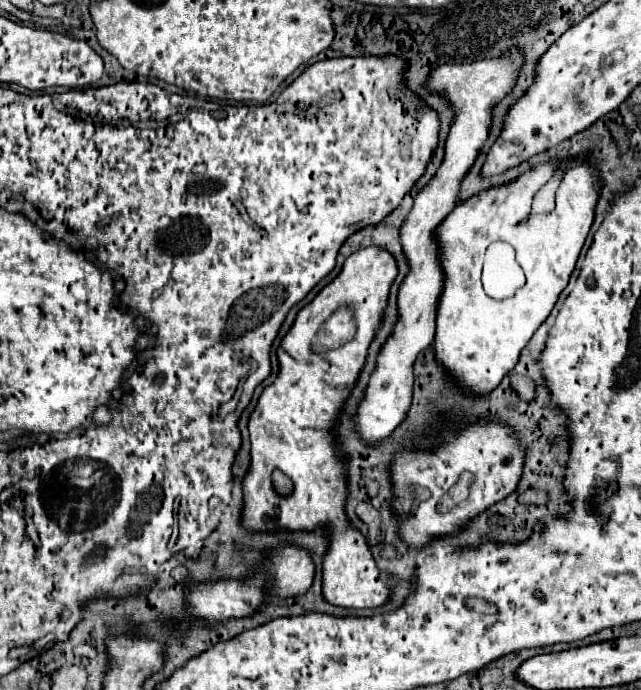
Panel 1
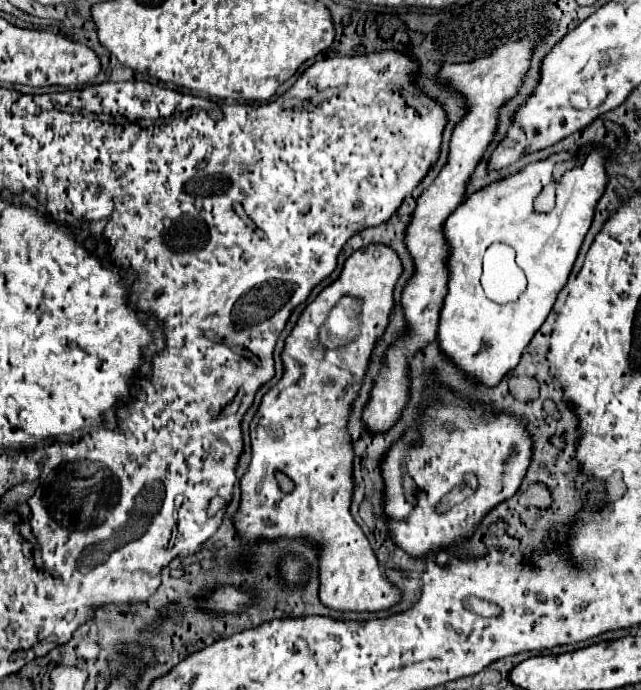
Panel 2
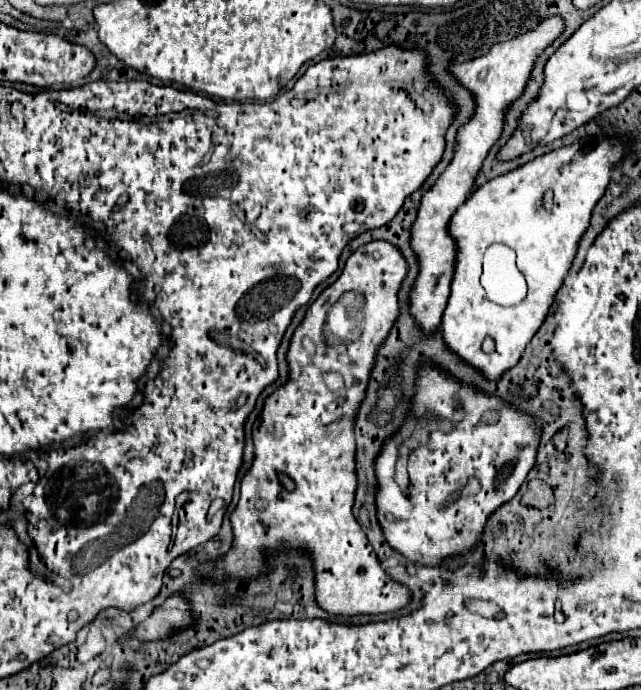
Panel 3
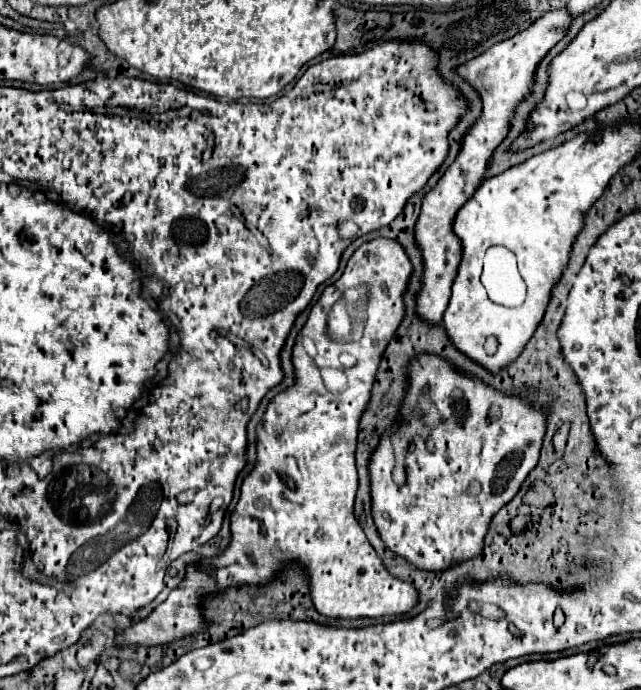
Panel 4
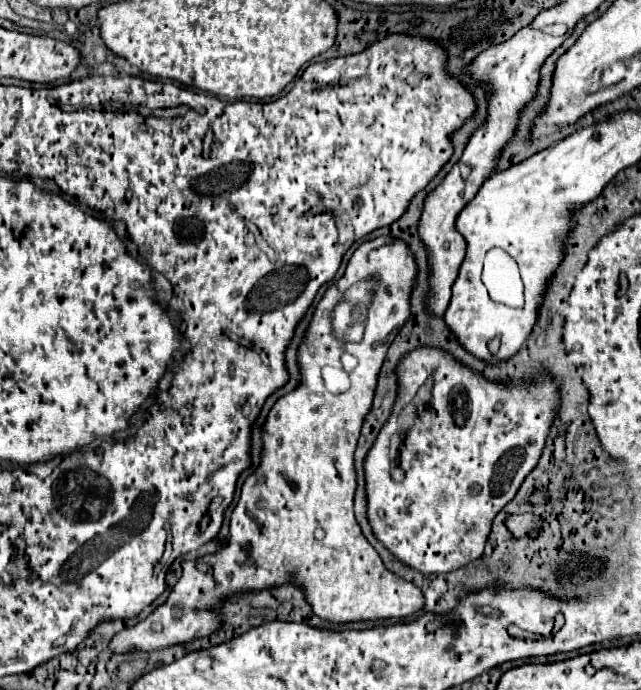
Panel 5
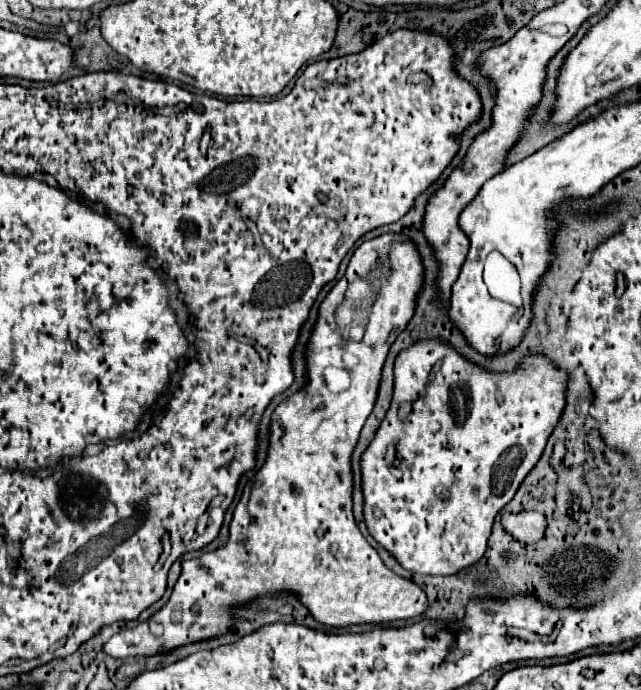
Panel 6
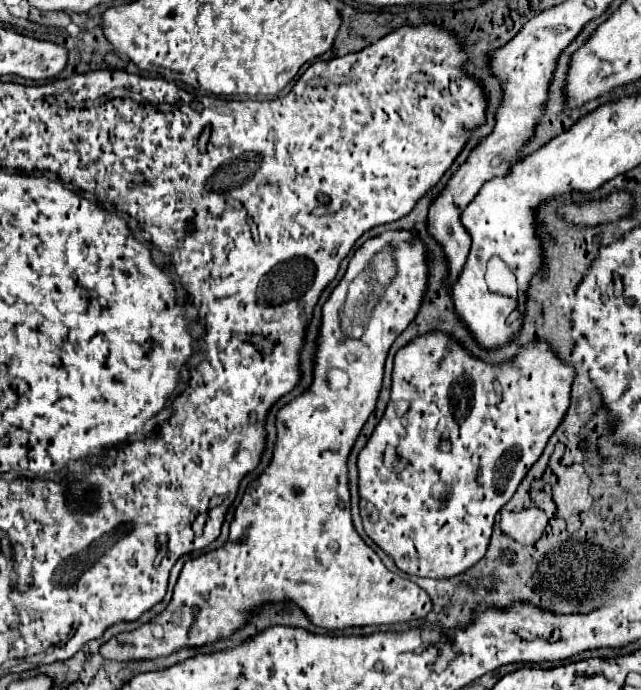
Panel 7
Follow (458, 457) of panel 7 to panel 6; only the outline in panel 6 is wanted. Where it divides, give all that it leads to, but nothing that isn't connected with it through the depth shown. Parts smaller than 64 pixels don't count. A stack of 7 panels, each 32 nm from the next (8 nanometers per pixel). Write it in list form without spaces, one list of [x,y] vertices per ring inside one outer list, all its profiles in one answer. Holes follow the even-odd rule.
[[[424,340],[424,342],[416,342],[414,346],[410,346],[408,350],[402,350],[400,356],[396,358],[396,366],[394,366],[394,400],[392,406],[388,410],[388,416],[384,418],[384,422],[380,424],[372,444],[368,446],[368,450],[362,454],[362,492],[364,492],[364,518],[368,524],[370,534],[376,538],[378,544],[382,544],[400,564],[402,568],[410,570],[410,572],[418,572],[424,576],[446,576],[446,574],[454,574],[474,562],[478,562],[486,550],[486,542],[492,530],[492,522],[496,518],[496,514],[514,498],[518,486],[522,484],[522,480],[528,476],[528,472],[536,466],[536,462],[542,456],[542,450],[546,446],[548,436],[552,434],[554,424],[558,422],[562,408],[564,408],[564,390],[566,390],[566,374],[556,370],[556,366],[552,366],[552,362],[544,356],[538,354],[530,354],[524,358],[522,368],[512,372],[512,374],[490,374],[486,370],[480,370],[478,366],[466,362],[462,356],[458,356],[448,344],[438,342],[438,340]],[[402,402],[412,402],[412,414],[408,422],[400,422],[398,420],[398,408]],[[395,443],[397,455],[400,460],[400,469],[404,474],[400,480],[396,480],[390,472],[390,464],[386,460],[386,452],[388,452],[388,444]]]

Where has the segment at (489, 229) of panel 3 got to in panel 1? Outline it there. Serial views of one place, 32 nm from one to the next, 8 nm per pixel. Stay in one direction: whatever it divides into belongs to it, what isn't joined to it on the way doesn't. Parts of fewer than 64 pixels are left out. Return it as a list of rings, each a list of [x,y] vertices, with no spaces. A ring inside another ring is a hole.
[[[548,162],[528,170],[524,176],[520,176],[516,182],[508,186],[480,192],[478,196],[458,204],[434,232],[434,240],[438,244],[438,260],[444,272],[444,288],[436,306],[436,334],[434,334],[432,350],[436,362],[466,396],[480,398],[484,394],[490,394],[502,382],[502,378],[516,366],[522,348],[528,344],[528,340],[538,330],[538,326],[548,318],[560,292],[566,288],[574,272],[582,244],[586,240],[586,234],[592,226],[594,206],[598,200],[598,178],[594,168],[588,166],[586,162],[570,164],[570,168],[564,170],[564,176],[556,192],[556,208],[550,214],[530,212],[532,198],[554,176],[554,168],[556,164]],[[496,240],[504,240],[516,246],[516,260],[522,260],[522,268],[526,274],[526,284],[518,288],[512,298],[504,298],[504,300],[490,298],[484,292],[480,280],[484,252]]]

